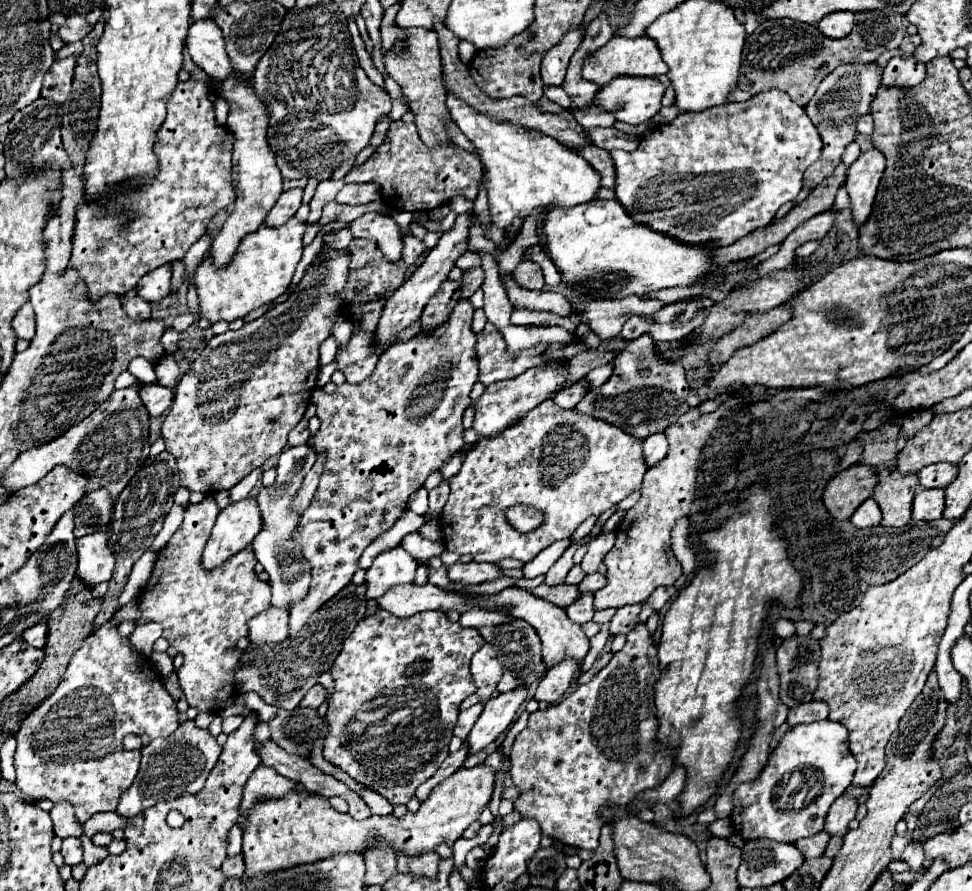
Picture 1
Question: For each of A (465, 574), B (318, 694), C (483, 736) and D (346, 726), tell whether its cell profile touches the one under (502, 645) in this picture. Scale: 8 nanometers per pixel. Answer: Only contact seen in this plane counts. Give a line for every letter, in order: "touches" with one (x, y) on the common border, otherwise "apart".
A: apart
B: apart
C: touches (513, 689)
D: touches (475, 629)

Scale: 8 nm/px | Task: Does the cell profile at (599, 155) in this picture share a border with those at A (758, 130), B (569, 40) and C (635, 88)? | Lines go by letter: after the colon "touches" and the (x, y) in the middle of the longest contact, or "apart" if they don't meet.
A: touches (615, 170)
B: apart
C: apart

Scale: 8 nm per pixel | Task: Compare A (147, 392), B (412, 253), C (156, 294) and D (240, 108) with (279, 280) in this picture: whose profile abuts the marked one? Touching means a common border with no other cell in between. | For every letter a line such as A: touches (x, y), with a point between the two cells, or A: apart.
A: apart
B: apart
C: apart
D: touches (235, 252)

